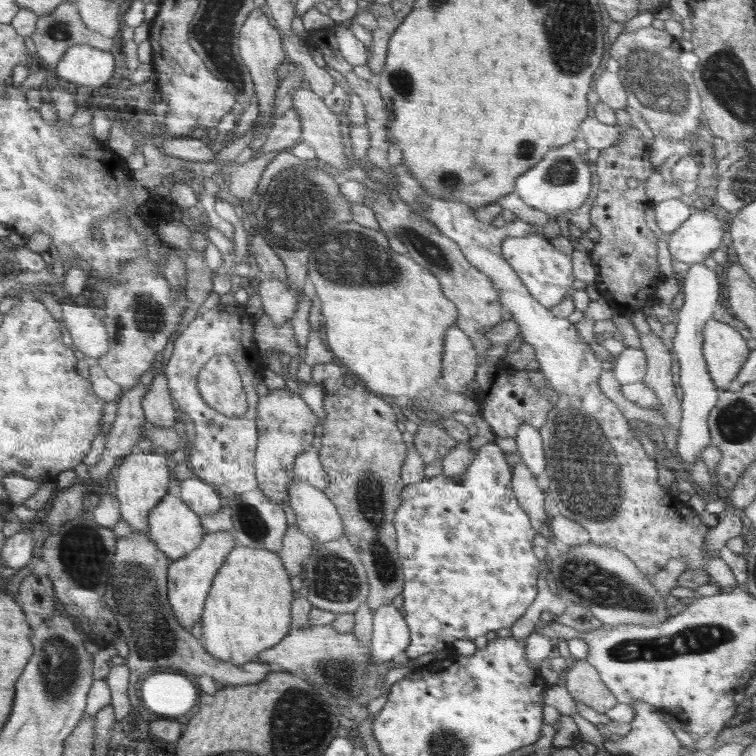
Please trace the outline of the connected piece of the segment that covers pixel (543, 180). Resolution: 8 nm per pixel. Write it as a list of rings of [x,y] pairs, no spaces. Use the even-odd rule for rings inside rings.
[[[575,140],[573,143],[553,149],[537,165],[517,178],[517,186],[513,192],[528,205],[546,211],[546,214],[550,215],[550,222],[543,225],[543,230],[540,231],[546,239],[550,241],[561,232],[555,220],[557,215],[571,216],[574,211],[582,210],[586,202],[590,202],[590,194],[594,194],[595,169],[594,163],[586,157],[581,140]]]

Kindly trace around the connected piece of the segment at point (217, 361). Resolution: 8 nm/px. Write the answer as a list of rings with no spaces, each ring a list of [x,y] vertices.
[[[226,353],[210,358],[197,378],[198,390],[206,403],[231,419],[244,415],[249,408],[241,382],[236,363]]]

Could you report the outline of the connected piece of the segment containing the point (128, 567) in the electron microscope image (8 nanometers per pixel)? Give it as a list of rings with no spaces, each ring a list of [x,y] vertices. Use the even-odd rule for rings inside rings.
[[[131,534],[118,538],[117,557],[113,558],[112,576],[109,578],[105,592],[105,602],[108,610],[117,615],[119,630],[124,634],[126,644],[130,650],[127,667],[129,668],[129,686],[127,694],[130,702],[140,712],[140,698],[138,686],[140,678],[146,672],[160,672],[160,670],[182,670],[188,674],[202,674],[212,676],[221,686],[240,686],[258,684],[272,672],[272,667],[262,661],[252,661],[242,666],[232,666],[228,662],[217,660],[205,650],[202,642],[194,635],[190,636],[182,630],[182,624],[174,615],[173,606],[169,602],[169,563],[170,558],[165,555],[157,544],[146,535]]]

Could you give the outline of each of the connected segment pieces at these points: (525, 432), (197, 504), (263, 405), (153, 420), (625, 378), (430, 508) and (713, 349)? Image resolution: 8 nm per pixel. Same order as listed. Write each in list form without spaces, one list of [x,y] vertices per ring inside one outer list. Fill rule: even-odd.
[[[532,424],[522,425],[515,438],[517,454],[521,457],[521,462],[535,476],[542,474],[545,470],[546,460],[542,444],[543,439],[540,432]]]
[[[198,477],[181,481],[178,497],[187,503],[200,517],[210,517],[220,510],[220,496],[210,483]]]
[[[288,389],[271,390],[258,399],[256,405],[256,428],[258,442],[256,447],[254,468],[257,488],[264,491],[278,506],[289,504],[288,486],[295,478],[294,460],[312,446],[314,427],[320,419],[312,413],[310,407],[300,395]]]
[[[160,370],[150,384],[150,389],[141,402],[145,413],[145,422],[154,426],[172,427],[179,419],[178,410],[173,399],[170,400],[168,388],[166,388],[165,373]]]
[[[627,346],[616,358],[613,372],[620,385],[634,384],[643,381],[648,368],[646,354]]]
[[[488,443],[481,446],[474,455],[472,463],[468,465],[466,472],[460,480],[444,478],[441,474],[432,478],[423,478],[416,484],[408,484],[402,490],[401,505],[396,509],[393,519],[396,531],[397,551],[403,568],[403,608],[406,610],[405,621],[410,629],[410,644],[405,653],[408,658],[420,657],[426,653],[442,651],[448,644],[456,640],[474,640],[478,636],[485,636],[487,632],[496,631],[499,628],[510,628],[525,612],[532,602],[538,602],[538,592],[542,586],[538,586],[540,578],[540,566],[542,558],[538,558],[538,550],[534,550],[534,542],[538,542],[538,529],[532,526],[532,519],[528,512],[520,505],[517,496],[513,493],[513,471],[508,465],[504,451],[496,443]]]
[[[711,319],[703,329],[702,352],[708,375],[718,390],[727,391],[749,358],[748,344],[732,326]]]

